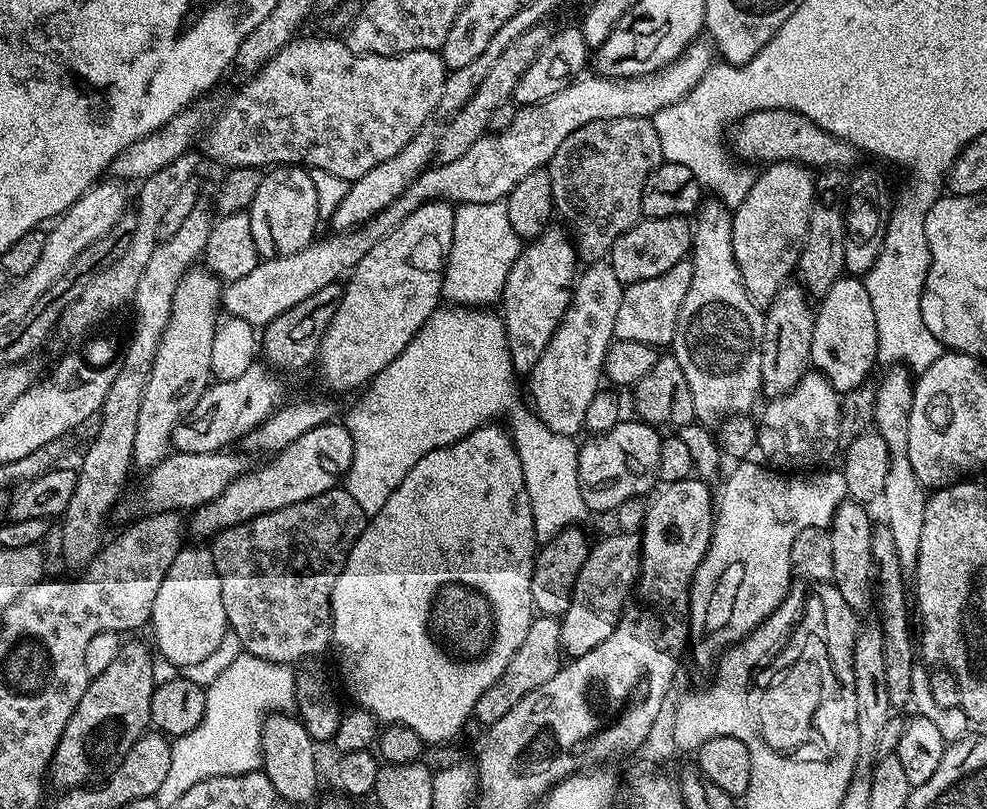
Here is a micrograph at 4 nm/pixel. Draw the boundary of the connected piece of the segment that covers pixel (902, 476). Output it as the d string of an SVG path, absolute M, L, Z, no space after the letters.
M892 366L887 369L884 381L879 381L876 389L876 422L875 431L886 438L890 450L890 474L886 474L886 486L882 497L884 504L883 519L888 525L890 534L894 534L894 546L898 546L898 558L901 569L912 574L918 562L918 546L922 544L922 522L926 522L926 502L929 493L924 484L918 482L914 466L910 466L908 453L908 419L912 409L913 373L903 366Z

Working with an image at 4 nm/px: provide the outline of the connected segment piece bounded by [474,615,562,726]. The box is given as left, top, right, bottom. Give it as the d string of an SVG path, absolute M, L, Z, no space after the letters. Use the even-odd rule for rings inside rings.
M537 615L532 621L530 630L526 630L526 638L522 638L522 646L518 646L514 658L510 658L510 666L502 670L502 678L498 678L498 682L494 682L494 686L490 686L490 690L486 690L482 698L478 698L474 713L475 723L487 726L498 722L498 718L510 714L510 710L514 710L514 706L518 706L518 702L526 698L526 694L530 694L530 690L538 690L538 686L550 682L550 678L558 674L561 666L559 619Z

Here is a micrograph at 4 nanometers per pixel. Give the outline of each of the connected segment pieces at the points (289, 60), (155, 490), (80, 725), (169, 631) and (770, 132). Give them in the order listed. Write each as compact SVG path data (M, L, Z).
M293 38L285 48L278 50L278 54L274 54L274 58L270 58L270 62L266 62L266 66L262 66L262 70L258 70L255 76L245 79L243 81L244 85L225 102L224 109L209 124L208 116L200 109L200 106L189 106L185 108L183 112L178 113L174 118L170 118L170 122L163 124L157 132L151 132L146 138L134 142L126 150L122 150L122 154L118 154L118 158L112 160L111 175L121 182L133 182L132 180L143 182L150 174L154 174L154 170L162 170L162 166L174 162L174 158L178 158L182 153L189 151L193 147L192 143L205 131L205 150L218 163L226 164L225 166L229 169L252 167L264 170L269 166L303 166L309 170L314 168L326 170L326 174L334 174L338 178L351 182L362 178L362 174L366 174L366 170L374 170L374 166L378 166L378 162L386 162L386 158L394 158L394 154L398 154L398 150L402 150L402 146L406 146L406 142L410 142L410 138L414 138L414 134L431 121L428 119L433 119L438 102L442 98L442 90L446 86L446 78L450 71L444 65L444 59L440 57L439 51L414 50L413 52L404 52L401 56L363 56L357 52L350 51L343 39L300 39Z
M221 450L206 454L190 454L189 452L173 451L162 462L147 469L144 485L140 488L140 504L145 513L179 512L184 508L195 510L203 504L209 504L230 482L243 476L246 471L244 460L236 450Z
M136 640L130 641L129 644L128 641L121 643L118 654L110 661L110 666L106 666L102 674L89 679L82 694L82 702L78 702L74 714L70 714L70 722L66 722L66 730L62 730L62 738L58 738L58 746L52 755L50 780L51 783L53 780L60 790L88 786L115 772L116 767L126 758L126 754L130 754L134 742L138 742L140 737L149 731L152 723L150 702L158 677L156 668L152 665L153 649L149 645L148 648Z
M181 547L180 553L174 558L174 562L170 566L170 570L166 570L166 578L162 578L162 586L158 586L158 598L154 598L154 610L152 611L152 619L150 621L150 629L152 628L152 636L156 639L154 648L157 653L160 652L172 664L177 664L177 669L182 670L186 666L194 666L194 662L202 662L212 653L218 650L218 642L222 642L222 638L229 632L228 619L226 618L226 606L222 606L222 582L218 578L218 570L212 561L212 553L207 547L204 548L188 548Z
M761 108L758 112L750 112L731 129L730 140L731 136L731 151L741 161L761 160L764 166L774 164L777 160L794 160L813 170L844 170L858 157L857 149L852 145L845 140L837 140L790 108Z

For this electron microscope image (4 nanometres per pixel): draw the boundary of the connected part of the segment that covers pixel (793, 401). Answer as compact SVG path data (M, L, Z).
M809 370L785 396L774 397L765 404L764 413L758 416L756 442L758 452L765 456L763 459L771 467L777 470L816 470L827 465L824 463L832 456L834 421L840 417L840 400L836 389L822 373Z

